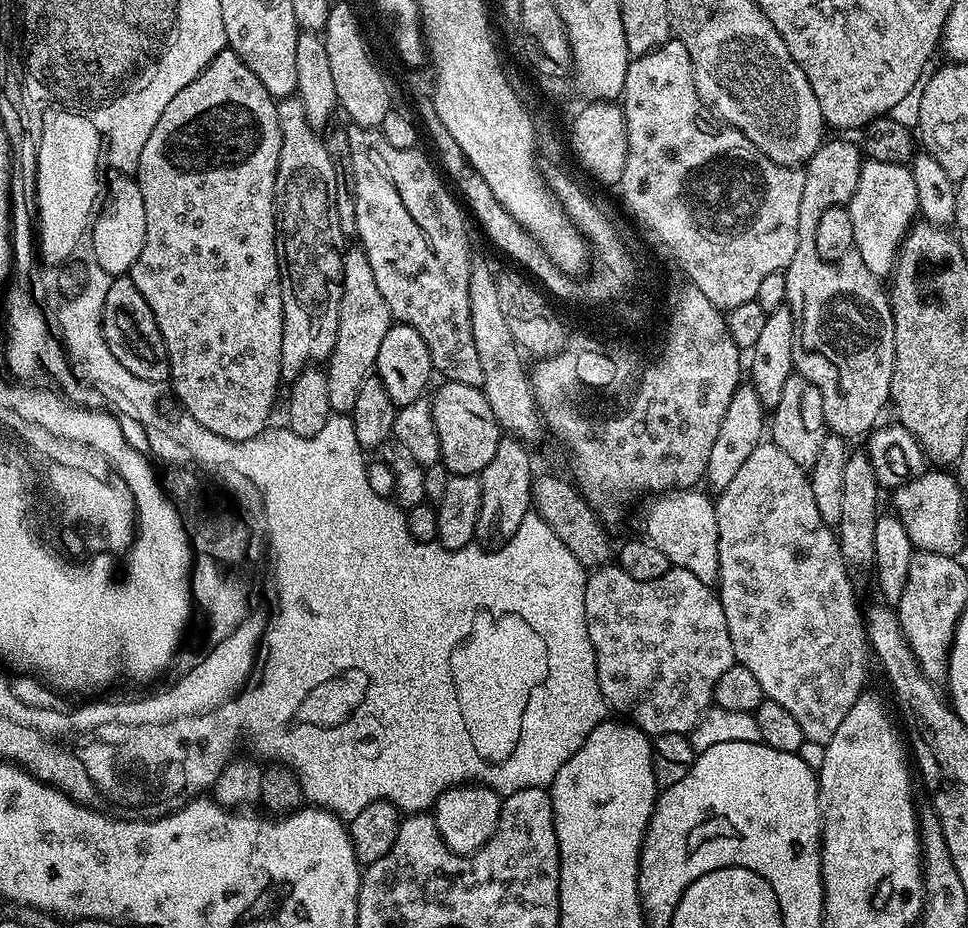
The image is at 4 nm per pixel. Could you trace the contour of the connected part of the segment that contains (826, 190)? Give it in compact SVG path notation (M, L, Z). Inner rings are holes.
M825 139L821 143L820 148L808 159L806 167L803 169L804 185L802 186L802 203L798 210L798 246L794 250L794 258L790 258L790 266L784 269L784 277L786 278L786 294L784 299L786 306L794 314L794 338L792 339L792 363L795 371L801 376L805 376L810 382L814 382L814 386L818 386L818 390L822 394L822 410L824 411L824 420L828 424L829 433L842 436L845 438L853 438L852 436L863 437L865 434L871 433L872 429L877 427L878 421L881 419L880 411L883 410L884 404L889 403L892 395L892 375L894 374L894 354L896 347L894 346L894 318L892 317L892 301L889 293L882 285L881 277L874 275L866 267L866 262L862 262L862 258L855 250L846 253L842 258L837 260L823 260L816 249L816 235L818 234L818 218L822 218L822 214L826 214L826 210L831 208L839 208L847 205L849 198L854 194L854 190L858 186L858 174L862 163L862 148L859 143L851 144L848 140L831 140Z

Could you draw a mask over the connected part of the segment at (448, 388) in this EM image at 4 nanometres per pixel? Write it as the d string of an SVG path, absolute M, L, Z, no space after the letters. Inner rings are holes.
M444 380L441 385L441 388L436 393L433 391L430 396L432 413L434 414L434 426L438 430L440 459L451 475L477 475L490 463L490 458L494 458L494 450L498 450L498 442L502 439L500 423L494 418L494 410L486 398L483 387L475 388L457 380Z

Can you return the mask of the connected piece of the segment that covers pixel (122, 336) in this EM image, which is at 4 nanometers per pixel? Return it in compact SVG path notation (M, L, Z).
M131 275L113 277L110 289L106 292L106 302L103 303L103 336L110 346L111 354L130 374L155 384L169 381L171 372L164 340L154 321L153 311L147 305L146 298L138 293Z

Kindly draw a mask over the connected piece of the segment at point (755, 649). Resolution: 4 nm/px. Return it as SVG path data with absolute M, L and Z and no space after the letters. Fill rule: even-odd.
M762 442L746 458L746 463L734 474L730 486L722 490L715 497L716 517L718 518L718 564L720 578L718 581L718 595L722 602L722 610L726 614L726 626L730 630L730 642L734 646L735 663L746 666L754 678L758 678L758 686L762 686L765 697L785 710L794 714L798 726L802 726L805 740L826 745L834 734L838 734L838 726L842 726L846 714L850 714L850 706L860 699L861 692L865 691L864 675L868 672L870 654L866 641L866 626L862 621L862 610L856 606L856 596L852 593L850 569L845 564L840 553L840 541L836 539L835 531L824 521L822 514L818 514L818 502L814 502L814 490L809 473L794 462L778 446L771 442Z

